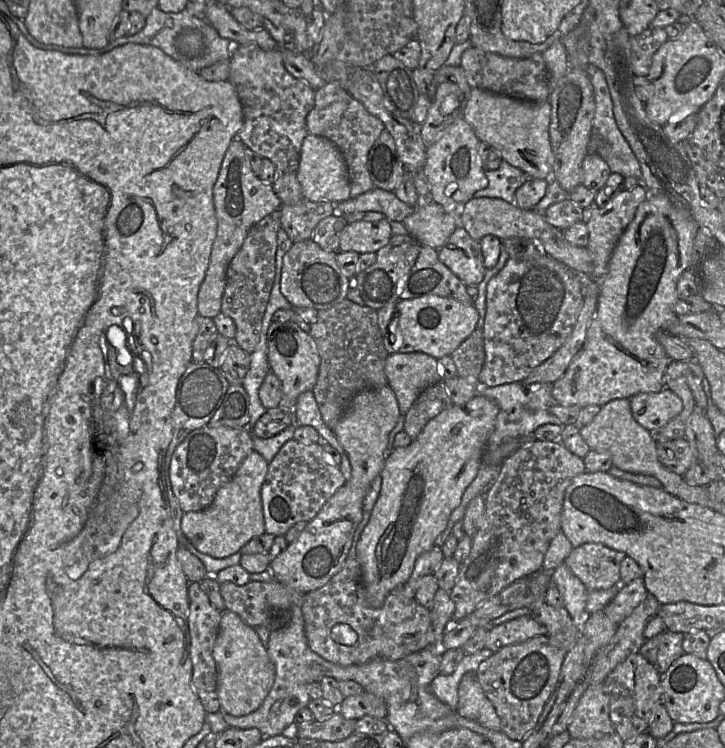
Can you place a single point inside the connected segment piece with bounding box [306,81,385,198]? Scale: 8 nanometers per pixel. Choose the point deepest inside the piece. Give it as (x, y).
(337, 116)

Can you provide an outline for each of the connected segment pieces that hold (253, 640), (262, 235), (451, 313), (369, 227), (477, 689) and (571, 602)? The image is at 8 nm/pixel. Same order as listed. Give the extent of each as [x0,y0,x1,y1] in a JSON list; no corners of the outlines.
[[213,612,275,716],[221,209,280,354],[392,295,479,359],[339,218,391,254],[456,672,501,731],[551,564,588,635]]

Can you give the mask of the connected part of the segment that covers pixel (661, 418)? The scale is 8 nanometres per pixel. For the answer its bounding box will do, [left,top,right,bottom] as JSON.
[630,387,683,432]

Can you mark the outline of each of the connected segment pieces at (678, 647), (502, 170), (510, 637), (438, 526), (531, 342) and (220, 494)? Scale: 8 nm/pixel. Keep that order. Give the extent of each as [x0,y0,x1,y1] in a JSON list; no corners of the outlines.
[[639,631,685,675],[473,159,531,205],[485,615,547,653],[355,394,499,608],[478,254,583,387],[182,452,268,558]]

